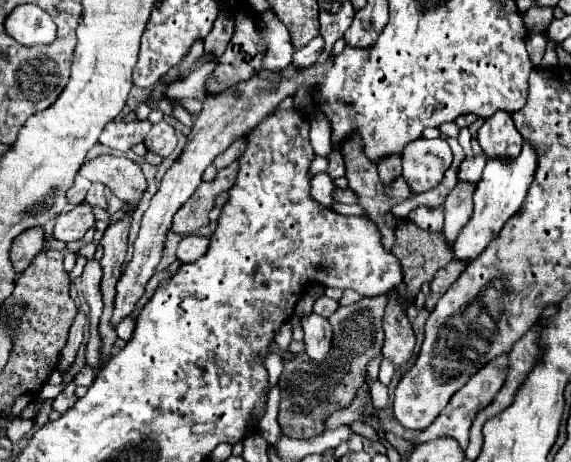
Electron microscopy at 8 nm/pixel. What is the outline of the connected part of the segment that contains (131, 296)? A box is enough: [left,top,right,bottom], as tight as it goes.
[111,58,333,324]

